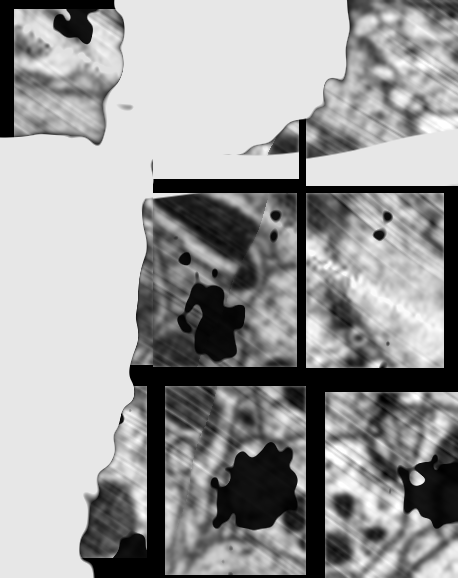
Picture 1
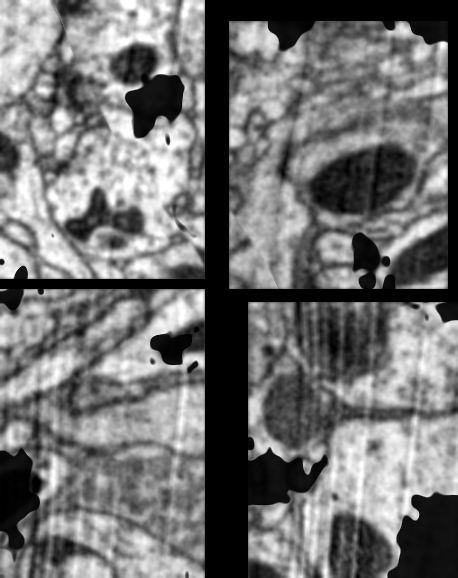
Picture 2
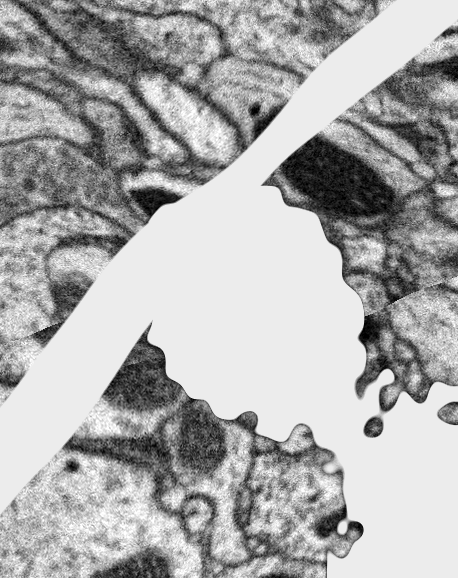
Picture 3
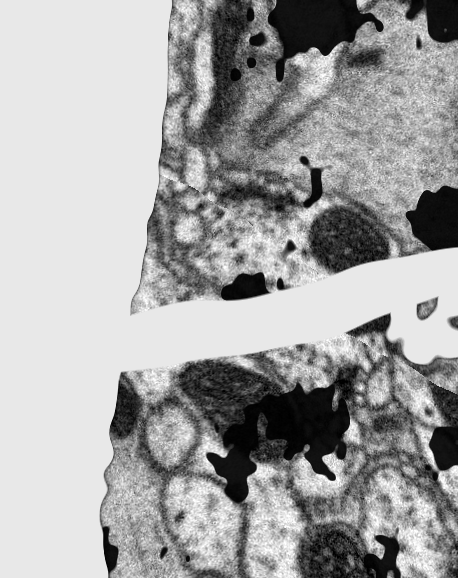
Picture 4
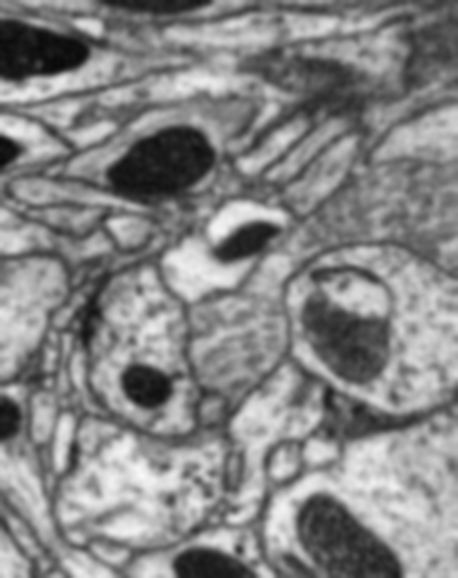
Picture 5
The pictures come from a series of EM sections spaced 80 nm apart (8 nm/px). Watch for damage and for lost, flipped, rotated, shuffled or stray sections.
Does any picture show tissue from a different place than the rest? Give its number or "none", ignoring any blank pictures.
4

